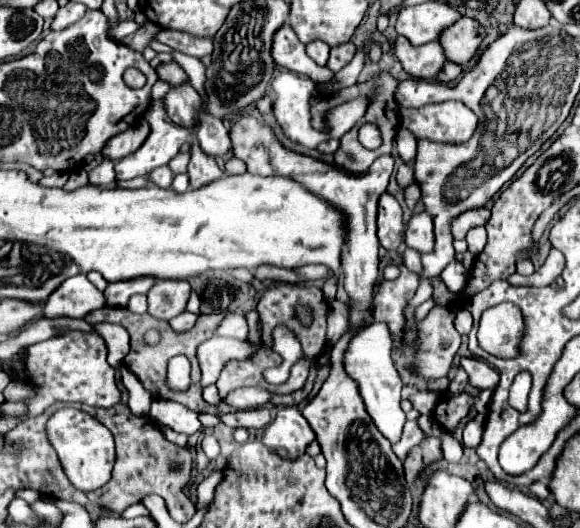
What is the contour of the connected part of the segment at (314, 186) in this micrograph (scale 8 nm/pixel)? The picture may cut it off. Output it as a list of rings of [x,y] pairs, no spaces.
[[[242,116],[230,132],[232,140],[232,150],[234,156],[244,160],[248,166],[250,174],[258,176],[288,176],[300,186],[304,186],[308,192],[314,192],[318,198],[324,198],[330,206],[340,210],[344,216],[344,248],[342,248],[342,272],[344,272],[344,288],[350,294],[352,300],[352,324],[360,326],[372,306],[372,294],[374,294],[374,284],[378,278],[378,238],[376,238],[376,208],[378,208],[378,198],[386,190],[388,180],[394,170],[394,156],[384,154],[380,156],[368,172],[360,176],[352,176],[336,166],[318,162],[308,156],[294,154],[286,148],[280,146],[280,142],[274,138],[272,130],[268,124],[258,122],[252,116]]]

